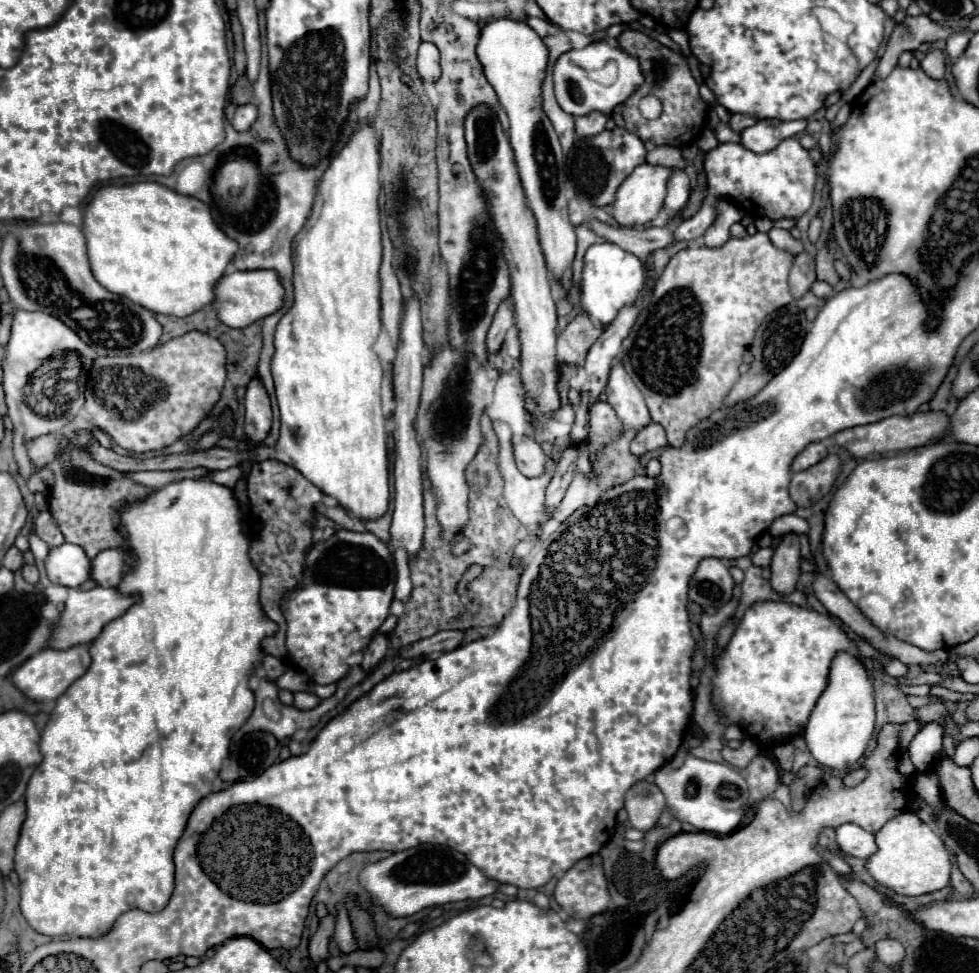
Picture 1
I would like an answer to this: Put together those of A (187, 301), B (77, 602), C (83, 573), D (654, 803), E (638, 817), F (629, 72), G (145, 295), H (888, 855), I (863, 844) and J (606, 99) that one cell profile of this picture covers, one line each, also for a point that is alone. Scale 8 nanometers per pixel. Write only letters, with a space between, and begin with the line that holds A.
A G
B
C
D E
F J
H
I

